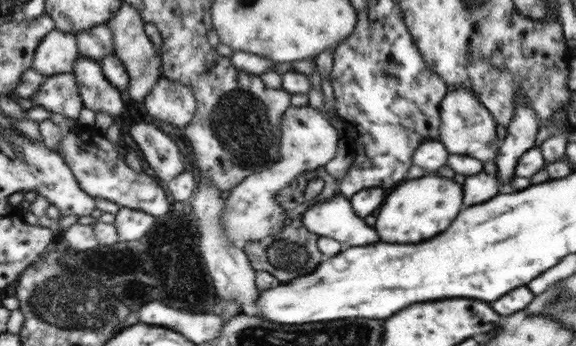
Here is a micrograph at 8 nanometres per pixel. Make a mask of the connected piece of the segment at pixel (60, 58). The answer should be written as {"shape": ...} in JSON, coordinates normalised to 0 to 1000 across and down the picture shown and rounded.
{"shape":[[[97,87],[71,121],[57,194],[85,223],[115,214],[128,205],[141,162],[135,107]]]}

